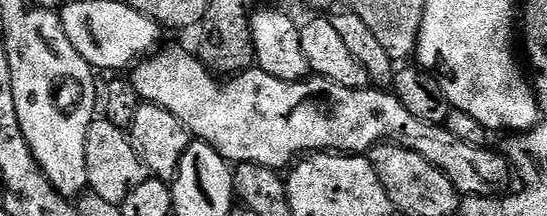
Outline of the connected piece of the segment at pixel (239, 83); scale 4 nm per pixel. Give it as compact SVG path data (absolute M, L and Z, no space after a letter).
M163 48L144 57L132 69L135 90L144 103L171 110L183 122L190 137L210 144L234 165L258 164L285 170L306 154L365 154L377 144L390 143L423 154L431 166L447 174L451 186L462 197L497 198L508 189L505 187L509 176L511 180L511 165L500 151L467 146L467 142L455 138L444 124L415 118L392 91L372 86L348 88L320 78L285 84L256 66L230 75L221 88L222 81L192 51Z

